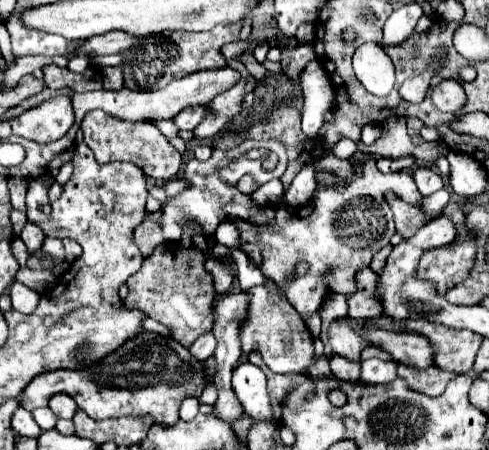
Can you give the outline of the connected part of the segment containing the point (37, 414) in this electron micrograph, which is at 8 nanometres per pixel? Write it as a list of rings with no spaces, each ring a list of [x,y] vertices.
[[[42,407],[42,409],[36,409],[36,411],[32,411],[32,417],[34,417],[34,421],[40,425],[40,429],[42,431],[48,431],[48,429],[54,429],[56,427],[56,415],[48,409],[48,407]]]

